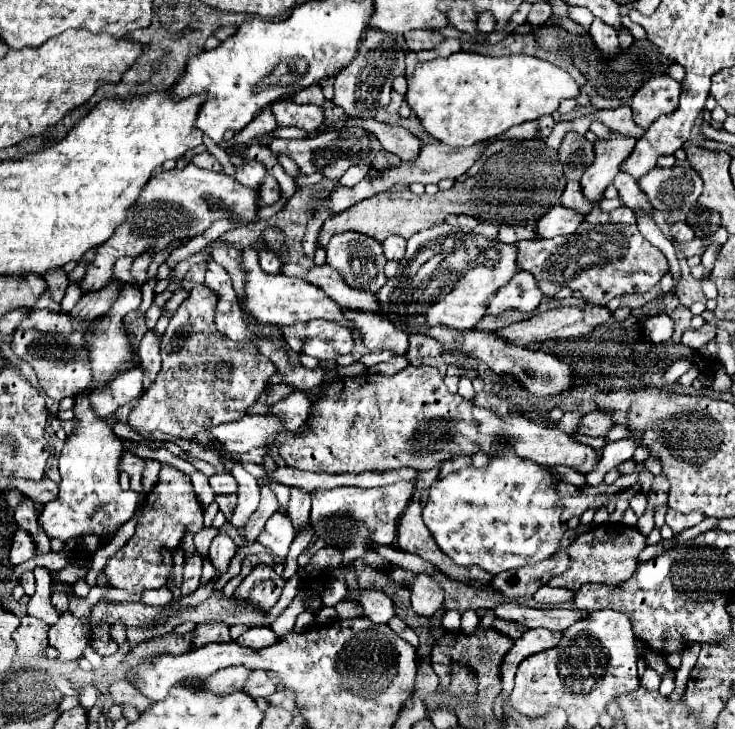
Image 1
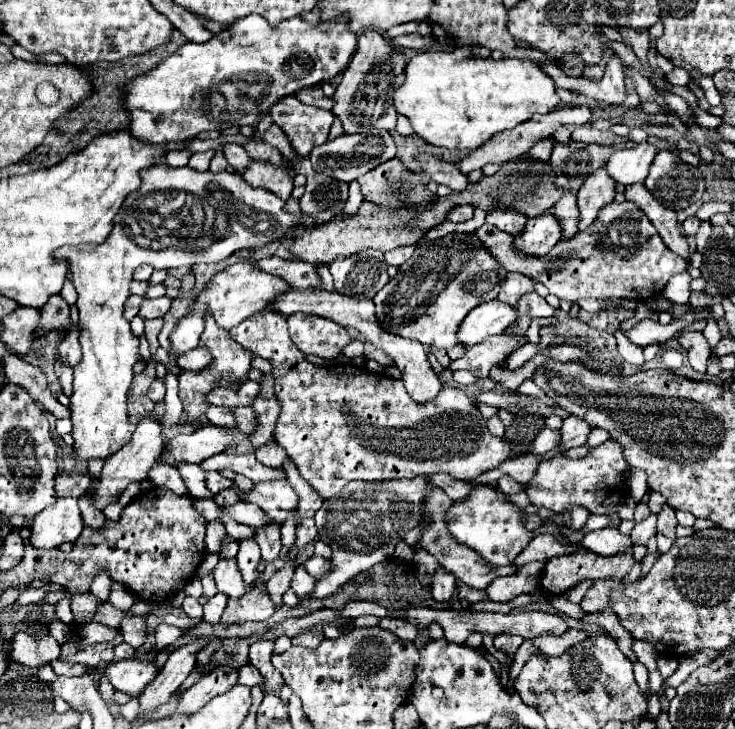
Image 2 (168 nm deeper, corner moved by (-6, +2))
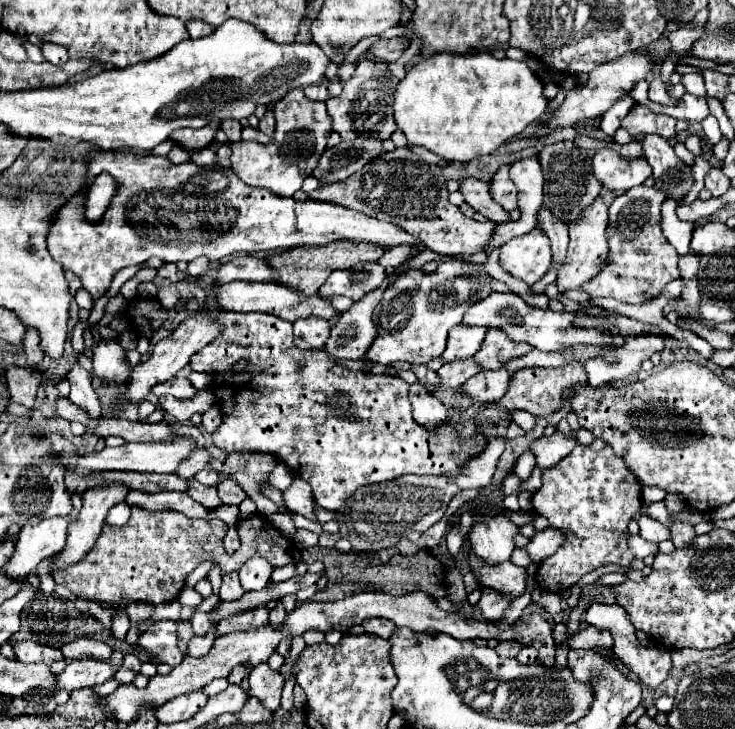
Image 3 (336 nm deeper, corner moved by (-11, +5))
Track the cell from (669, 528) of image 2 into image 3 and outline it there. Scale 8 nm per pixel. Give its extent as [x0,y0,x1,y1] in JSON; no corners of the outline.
[669,520,695,548]

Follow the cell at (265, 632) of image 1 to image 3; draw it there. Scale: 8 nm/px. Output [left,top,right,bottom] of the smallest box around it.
[249,662,285,710]

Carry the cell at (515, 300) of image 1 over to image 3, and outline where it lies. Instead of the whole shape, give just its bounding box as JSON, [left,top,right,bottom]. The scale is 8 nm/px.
[441,324,489,362]

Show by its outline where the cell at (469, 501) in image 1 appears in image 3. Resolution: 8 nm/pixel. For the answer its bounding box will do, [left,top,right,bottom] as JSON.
[469,514,519,564]

